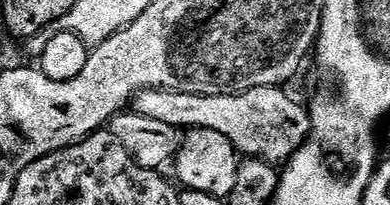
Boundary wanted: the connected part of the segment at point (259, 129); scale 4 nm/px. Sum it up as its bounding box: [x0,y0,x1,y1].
[132,85,310,163]

